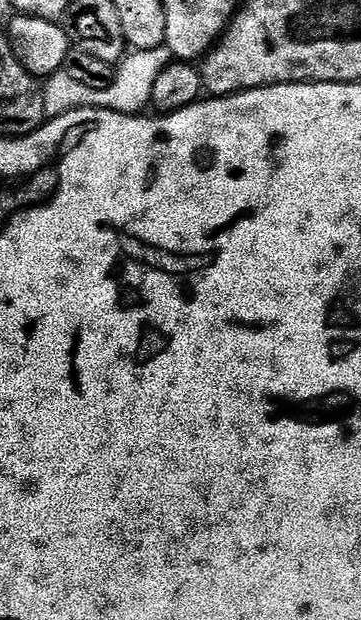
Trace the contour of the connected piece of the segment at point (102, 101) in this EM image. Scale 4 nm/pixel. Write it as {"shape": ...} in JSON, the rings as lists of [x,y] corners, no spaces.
{"shape":[[[166,45],[158,49],[150,49],[149,51],[132,51],[125,54],[122,62],[116,67],[116,79],[106,89],[90,89],[90,85],[82,85],[82,81],[74,81],[74,77],[70,77],[70,73],[66,73],[61,69],[55,75],[49,75],[43,84],[45,116],[64,115],[67,111],[78,107],[101,107],[107,111],[120,111],[124,115],[131,115],[137,109],[144,109],[140,107],[145,106],[147,108],[151,104],[152,94],[154,93],[154,81],[158,81],[158,73],[162,73],[162,69],[169,67],[173,61],[172,51]]]}

